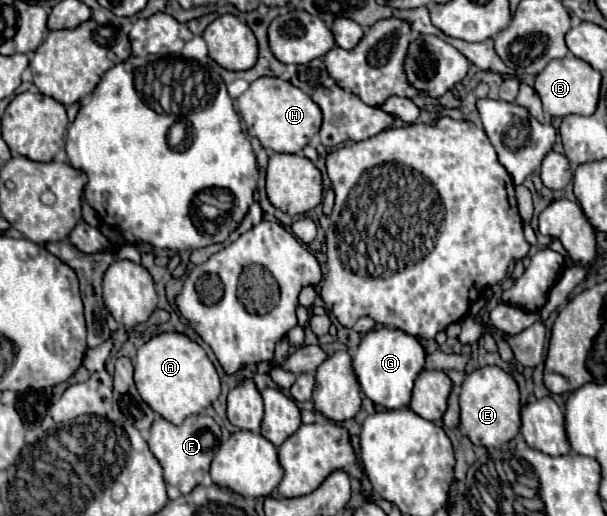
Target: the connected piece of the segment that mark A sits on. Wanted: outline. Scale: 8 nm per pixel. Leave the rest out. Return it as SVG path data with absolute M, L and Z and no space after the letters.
M164 332L138 348L134 358L134 382L148 406L172 424L208 408L220 394L218 372L200 344L180 332Z

